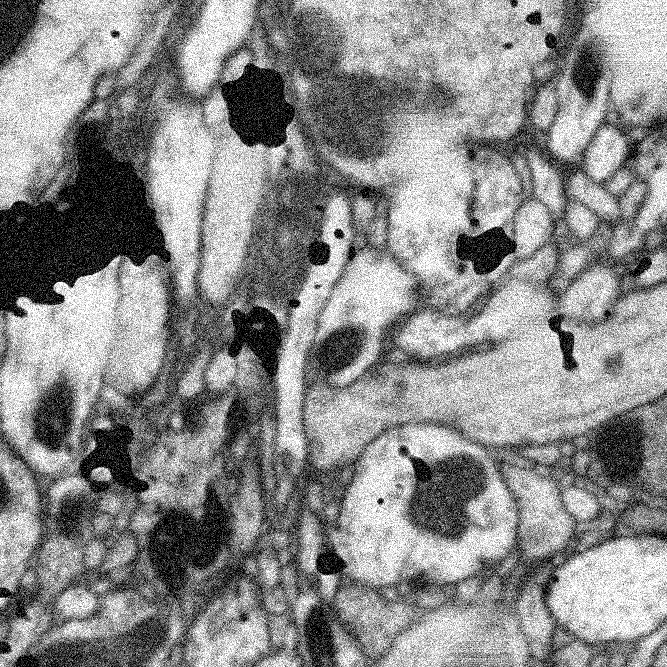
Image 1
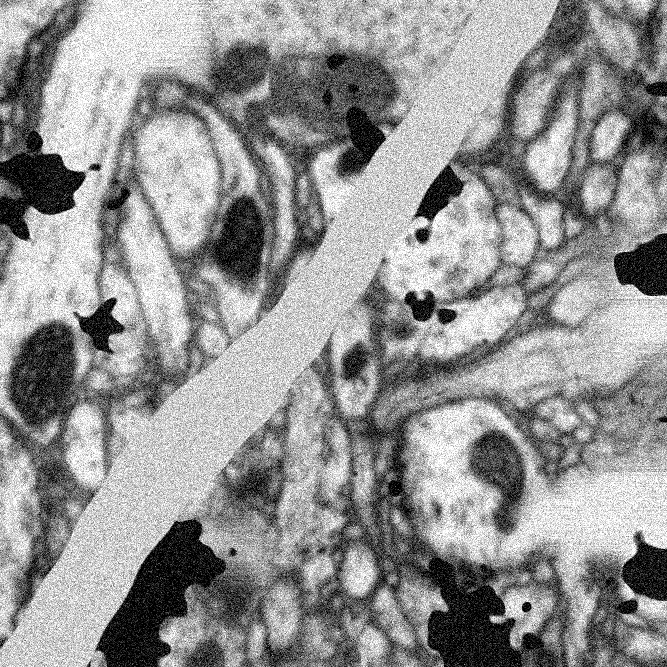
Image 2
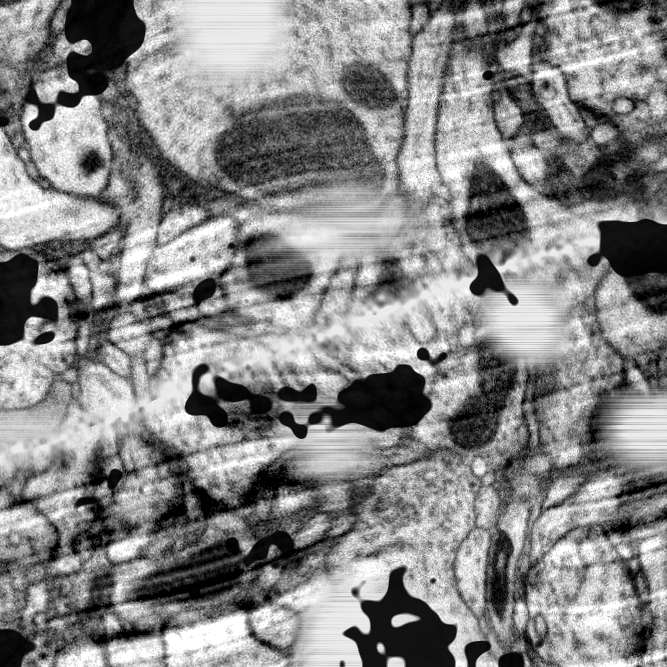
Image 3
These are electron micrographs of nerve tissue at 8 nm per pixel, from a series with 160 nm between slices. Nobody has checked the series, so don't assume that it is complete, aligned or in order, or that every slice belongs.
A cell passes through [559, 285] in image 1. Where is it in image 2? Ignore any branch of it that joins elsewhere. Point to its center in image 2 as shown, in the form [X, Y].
[545, 266]

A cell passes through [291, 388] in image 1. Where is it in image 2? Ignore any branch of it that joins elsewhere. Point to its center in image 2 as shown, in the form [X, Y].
[281, 175]

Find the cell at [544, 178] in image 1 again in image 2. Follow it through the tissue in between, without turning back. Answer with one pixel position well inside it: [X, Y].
[549, 217]

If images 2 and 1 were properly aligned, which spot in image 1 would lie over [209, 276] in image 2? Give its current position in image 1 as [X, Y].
[231, 293]

